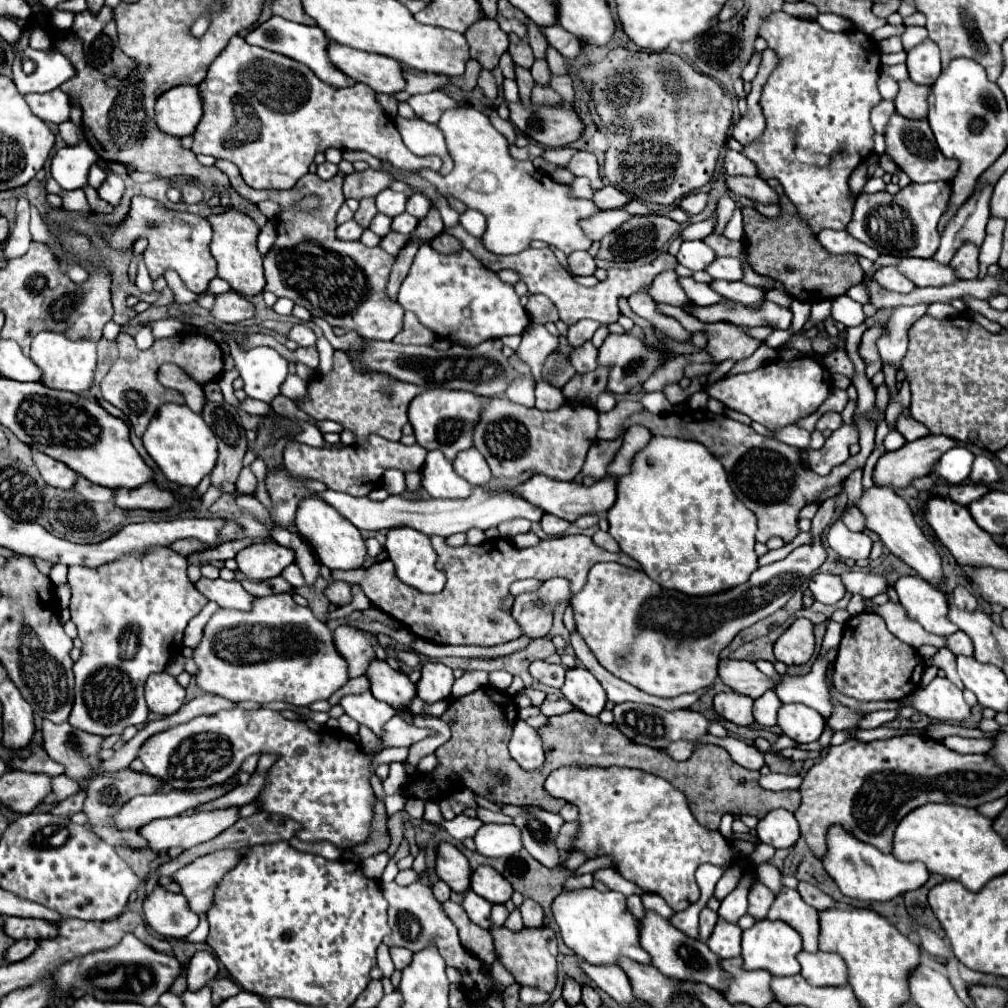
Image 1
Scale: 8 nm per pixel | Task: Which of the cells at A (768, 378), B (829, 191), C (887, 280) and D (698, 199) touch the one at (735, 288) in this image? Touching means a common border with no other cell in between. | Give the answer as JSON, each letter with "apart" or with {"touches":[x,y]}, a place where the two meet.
{"A":"apart","B":"apart","C":"apart","D":"apart"}

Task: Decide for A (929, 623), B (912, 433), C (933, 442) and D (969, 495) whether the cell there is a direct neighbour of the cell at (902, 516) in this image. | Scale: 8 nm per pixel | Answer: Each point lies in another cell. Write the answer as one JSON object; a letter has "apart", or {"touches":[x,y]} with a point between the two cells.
{"A":{"touches":[930,583]},"B":"apart","C":{"touches":[884,485]},"D":"apart"}

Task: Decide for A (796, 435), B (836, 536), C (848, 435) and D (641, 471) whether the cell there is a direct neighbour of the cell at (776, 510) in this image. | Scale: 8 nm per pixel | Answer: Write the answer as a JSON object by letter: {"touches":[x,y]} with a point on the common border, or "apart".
{"A":{"touches":[785,443]},"B":"apart","C":{"touches":[831,470]},"D":{"touches":[724,470]}}

